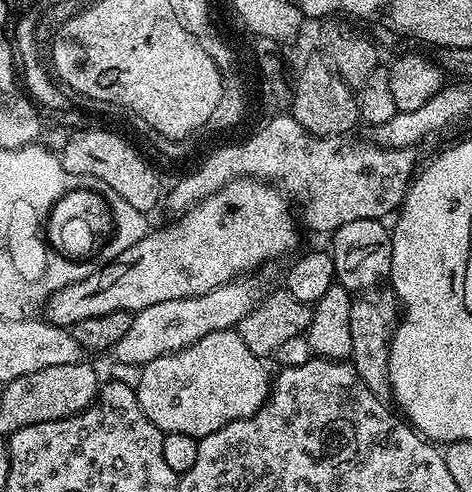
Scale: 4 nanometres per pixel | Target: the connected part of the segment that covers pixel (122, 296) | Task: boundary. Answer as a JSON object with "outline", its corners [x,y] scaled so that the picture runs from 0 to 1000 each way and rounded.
{"outline":[[[538,360],[492,364],[466,388],[451,390],[398,429],[386,431],[373,443],[379,445],[373,453],[337,461],[331,470],[328,463],[314,467],[309,478],[273,498],[273,506],[265,506],[248,524],[220,533],[212,551],[208,545],[199,555],[178,559],[172,571],[138,579],[138,587],[100,602],[97,654],[148,669],[163,652],[180,652],[180,644],[214,644],[222,636],[250,632],[303,632],[316,620],[333,620],[341,612],[417,604],[460,587],[472,575],[496,575],[508,563],[523,563],[530,551],[612,516],[633,494],[629,437],[617,431],[606,402],[610,398],[572,370]]]}

